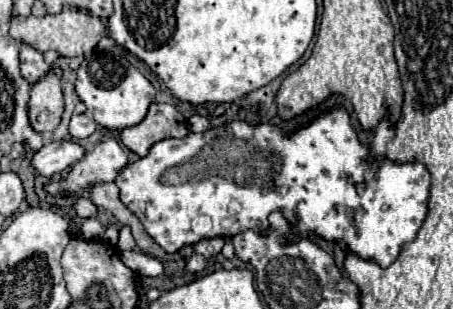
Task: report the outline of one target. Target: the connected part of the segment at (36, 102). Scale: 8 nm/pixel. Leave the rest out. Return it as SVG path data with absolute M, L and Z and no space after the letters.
M51 66L49 72L37 80L31 88L29 120L37 132L53 132L63 114L63 92L61 92L63 70Z

